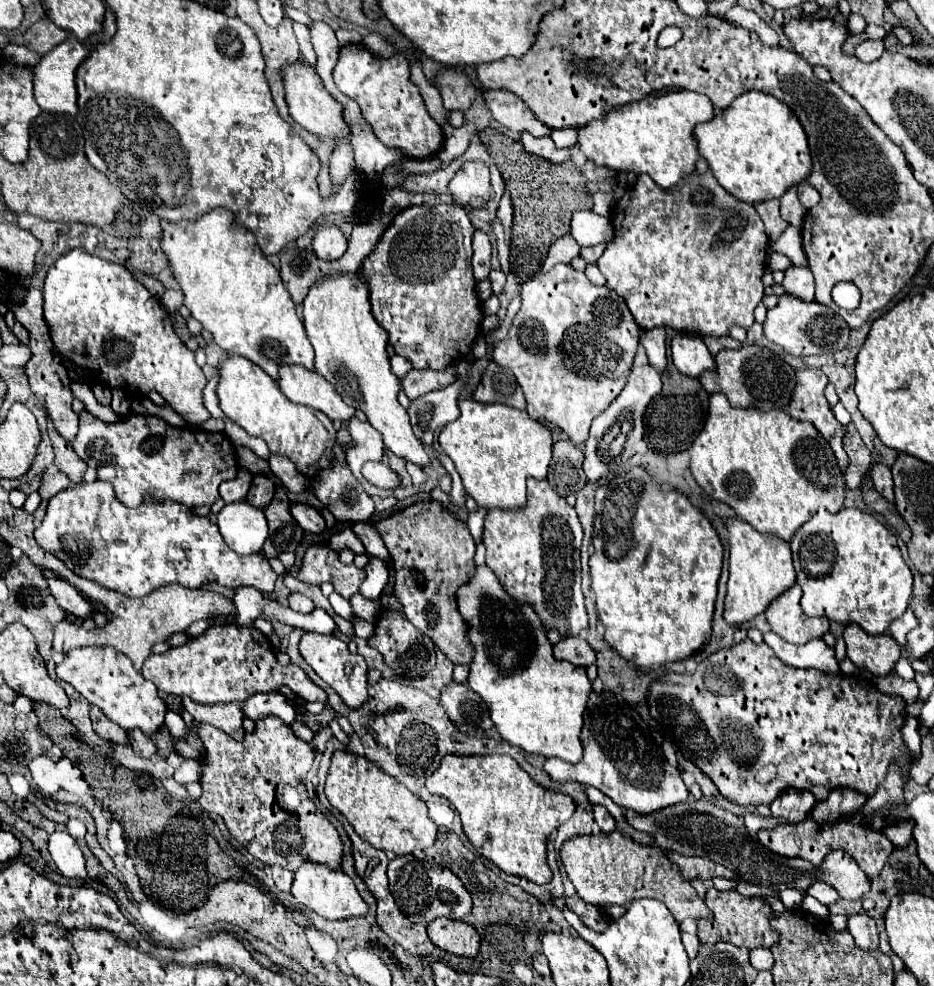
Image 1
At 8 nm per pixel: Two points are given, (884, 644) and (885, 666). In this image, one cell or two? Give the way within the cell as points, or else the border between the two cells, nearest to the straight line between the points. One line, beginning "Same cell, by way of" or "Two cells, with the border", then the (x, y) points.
Same cell, by way of (884, 655)

